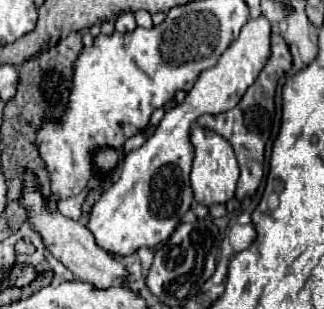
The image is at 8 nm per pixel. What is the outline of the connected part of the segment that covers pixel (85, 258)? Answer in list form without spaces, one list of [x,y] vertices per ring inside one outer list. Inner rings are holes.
[[[23,172],[21,180],[23,180],[23,186],[21,186],[21,200],[19,200],[19,204],[27,212],[27,222],[41,236],[45,248],[57,260],[61,260],[79,280],[91,282],[97,288],[109,288],[109,286],[113,286],[113,280],[117,280],[121,284],[127,284],[125,282],[127,270],[123,268],[123,264],[119,264],[109,252],[105,252],[103,248],[97,246],[93,234],[89,232],[89,228],[85,224],[81,224],[77,220],[71,220],[71,218],[67,218],[67,216],[63,216],[63,214],[47,208],[49,200],[43,196],[43,192],[41,192],[41,188],[39,188],[33,172]]]

